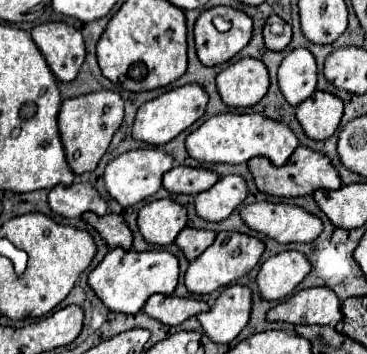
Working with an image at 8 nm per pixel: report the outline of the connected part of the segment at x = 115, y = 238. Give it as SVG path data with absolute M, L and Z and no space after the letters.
M84 213L82 219L100 233L100 237L106 241L106 245L120 247L120 249L132 247L132 233L122 215L108 213L104 217L98 217L94 213Z

